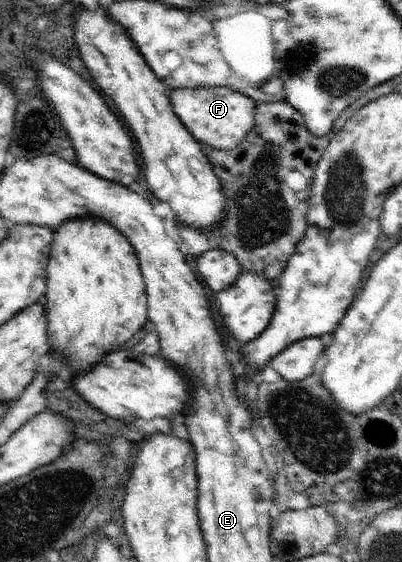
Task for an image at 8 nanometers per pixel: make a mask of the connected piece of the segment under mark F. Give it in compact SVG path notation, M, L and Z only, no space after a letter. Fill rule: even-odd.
M229 87L179 88L179 90L173 89L169 95L173 110L190 133L199 142L210 147L223 150L234 149L247 138L255 126L258 103L235 89Z

